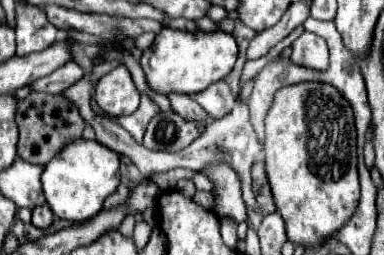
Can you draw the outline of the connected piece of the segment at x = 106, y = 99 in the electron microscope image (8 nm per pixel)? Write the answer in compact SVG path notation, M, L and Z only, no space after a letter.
M117 66L105 74L95 86L95 100L107 114L119 118L133 114L139 108L139 90L125 66Z

